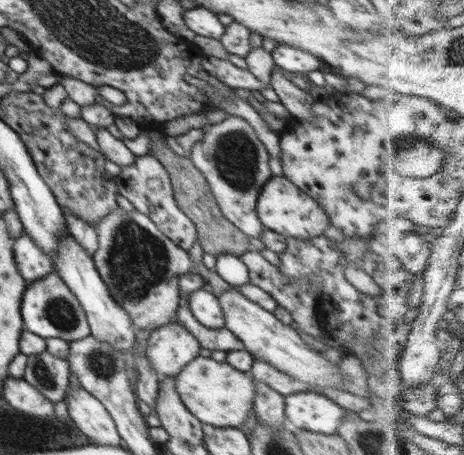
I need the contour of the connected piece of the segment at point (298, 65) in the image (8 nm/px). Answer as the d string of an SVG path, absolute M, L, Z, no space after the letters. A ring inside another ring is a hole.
M279 44L271 52L276 67L290 72L312 72L320 68L320 58L289 44Z

